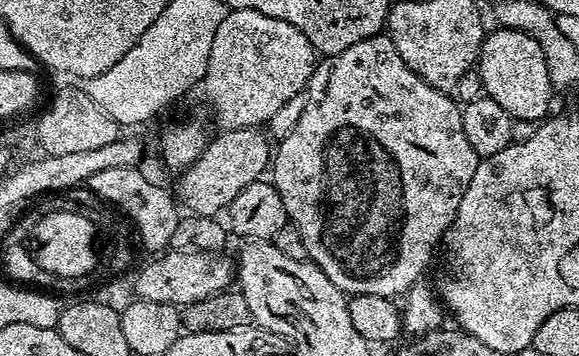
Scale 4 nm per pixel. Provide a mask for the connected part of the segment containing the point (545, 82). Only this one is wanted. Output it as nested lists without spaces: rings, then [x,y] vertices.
[[[497,27],[496,32],[489,31],[484,37],[484,45],[480,47],[480,59],[478,71],[482,78],[484,96],[493,100],[510,114],[513,120],[530,120],[540,122],[549,115],[548,107],[552,104],[552,92],[554,93],[554,77],[546,70],[546,62],[542,58],[542,50],[530,34],[519,32],[513,28]]]

